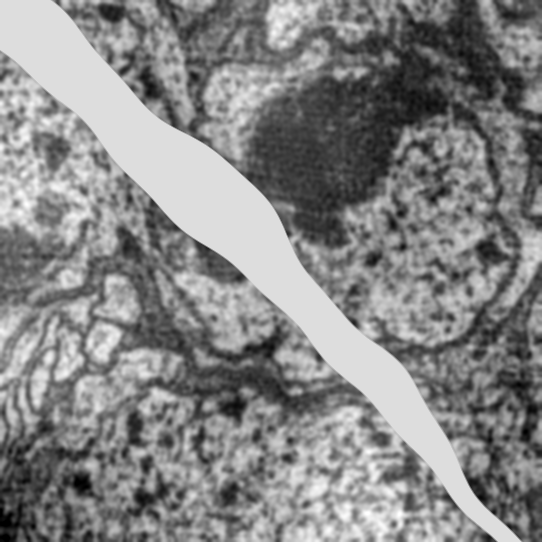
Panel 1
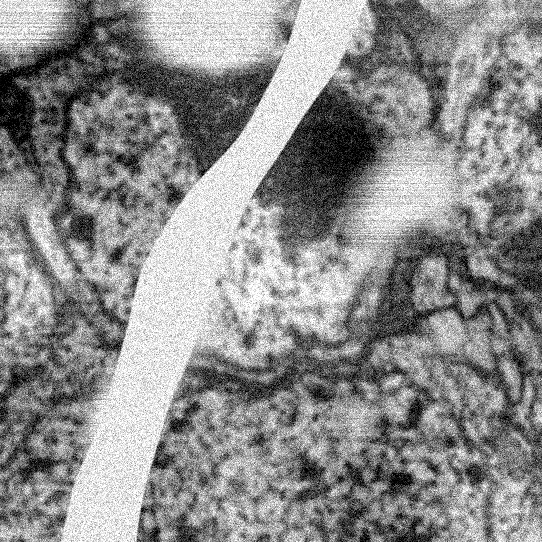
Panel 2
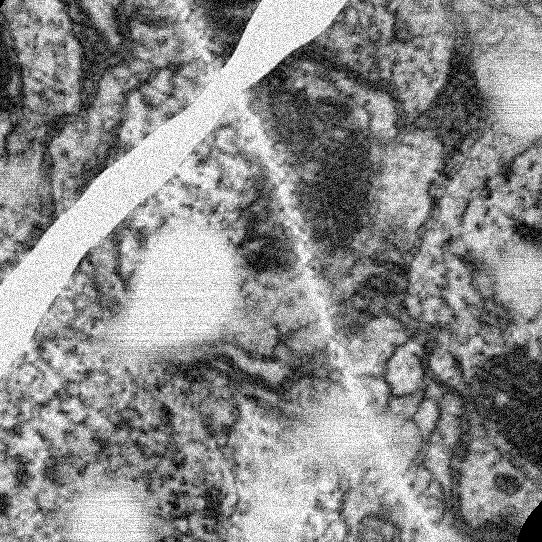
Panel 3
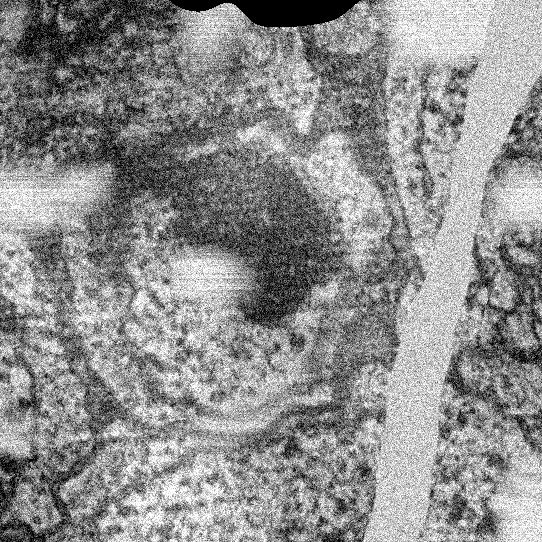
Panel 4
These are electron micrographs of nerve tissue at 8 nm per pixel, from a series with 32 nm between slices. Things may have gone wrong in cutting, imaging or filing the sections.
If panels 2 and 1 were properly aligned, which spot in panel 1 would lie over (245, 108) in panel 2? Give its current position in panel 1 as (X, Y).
(341, 125)

